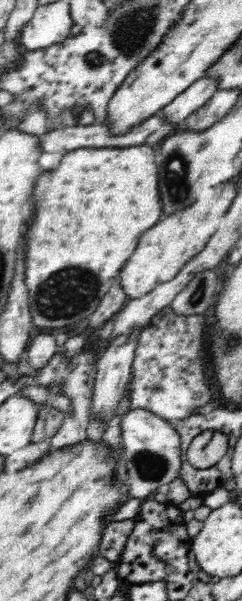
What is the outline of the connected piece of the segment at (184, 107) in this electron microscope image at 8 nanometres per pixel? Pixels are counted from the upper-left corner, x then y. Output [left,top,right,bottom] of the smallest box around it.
[156,77,217,129]

